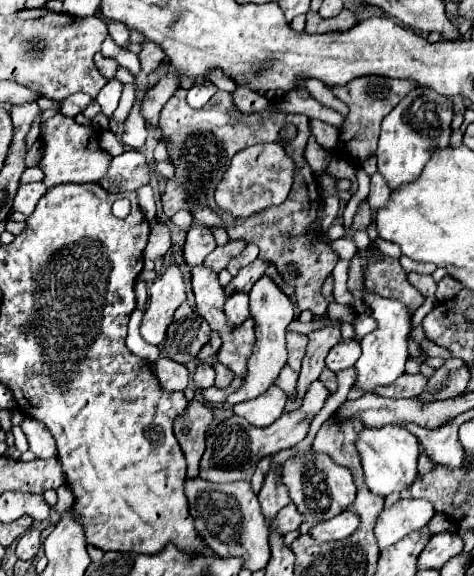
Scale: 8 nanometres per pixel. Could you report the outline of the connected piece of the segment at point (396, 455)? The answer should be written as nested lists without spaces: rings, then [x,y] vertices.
[[[386,425],[380,429],[364,427],[356,439],[356,451],[360,455],[366,485],[372,493],[384,495],[384,497],[396,491],[402,493],[416,481],[416,475],[418,475],[416,463],[420,455],[420,445],[418,445],[418,439],[404,427],[398,427],[398,425]]]

